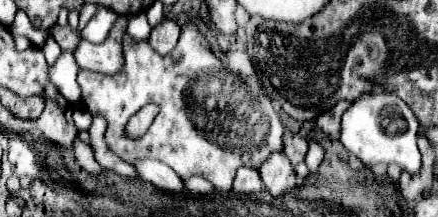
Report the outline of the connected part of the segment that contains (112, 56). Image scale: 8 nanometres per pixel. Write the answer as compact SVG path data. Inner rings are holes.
M119 17L109 39L101 45L79 41L79 47L73 51L73 57L81 69L99 71L99 73L117 73L121 69L121 35L127 29L127 19Z

